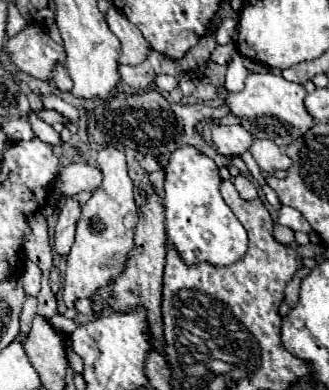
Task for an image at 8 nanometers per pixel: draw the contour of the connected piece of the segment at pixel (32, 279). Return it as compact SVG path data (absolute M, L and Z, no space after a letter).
M25 259L23 263L23 271L21 271L21 281L23 281L23 289L27 297L39 295L39 281L41 281L41 269L31 263L29 259Z

